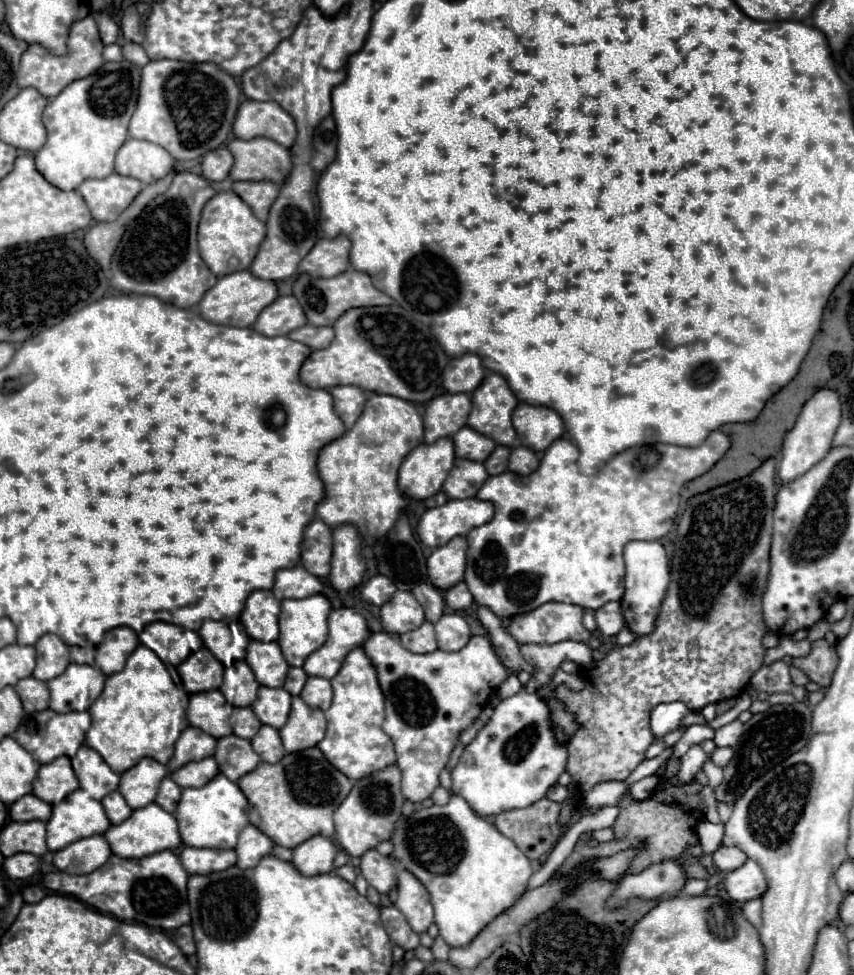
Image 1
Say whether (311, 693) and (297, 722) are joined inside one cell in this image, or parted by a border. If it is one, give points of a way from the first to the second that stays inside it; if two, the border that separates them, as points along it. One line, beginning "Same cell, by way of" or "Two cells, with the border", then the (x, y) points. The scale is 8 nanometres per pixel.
Two cells, with the border (300, 695), (302, 697), (302, 700), (306, 702), (308, 706), (313, 706), (314, 708), (319, 708), (320, 710), (324, 711)

